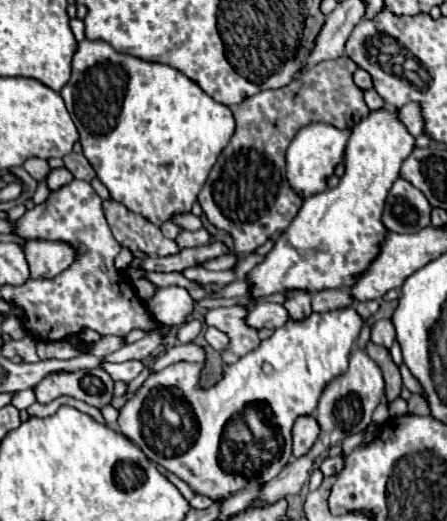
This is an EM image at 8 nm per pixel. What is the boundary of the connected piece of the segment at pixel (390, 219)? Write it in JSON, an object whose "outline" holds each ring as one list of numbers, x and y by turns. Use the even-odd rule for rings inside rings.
{"outline":[[397,178,385,202,383,226,395,234,411,234,431,226,431,206,427,198,407,180]]}

